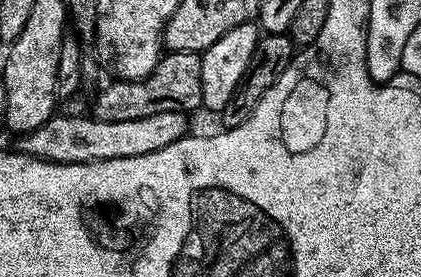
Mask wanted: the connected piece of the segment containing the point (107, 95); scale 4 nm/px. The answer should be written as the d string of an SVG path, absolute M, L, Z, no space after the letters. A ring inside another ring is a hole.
M168 51L144 80L112 79L110 83L95 100L93 115L97 120L129 122L133 118L149 118L149 114L165 114L165 110L191 114L194 108L203 108L201 55L197 52Z

